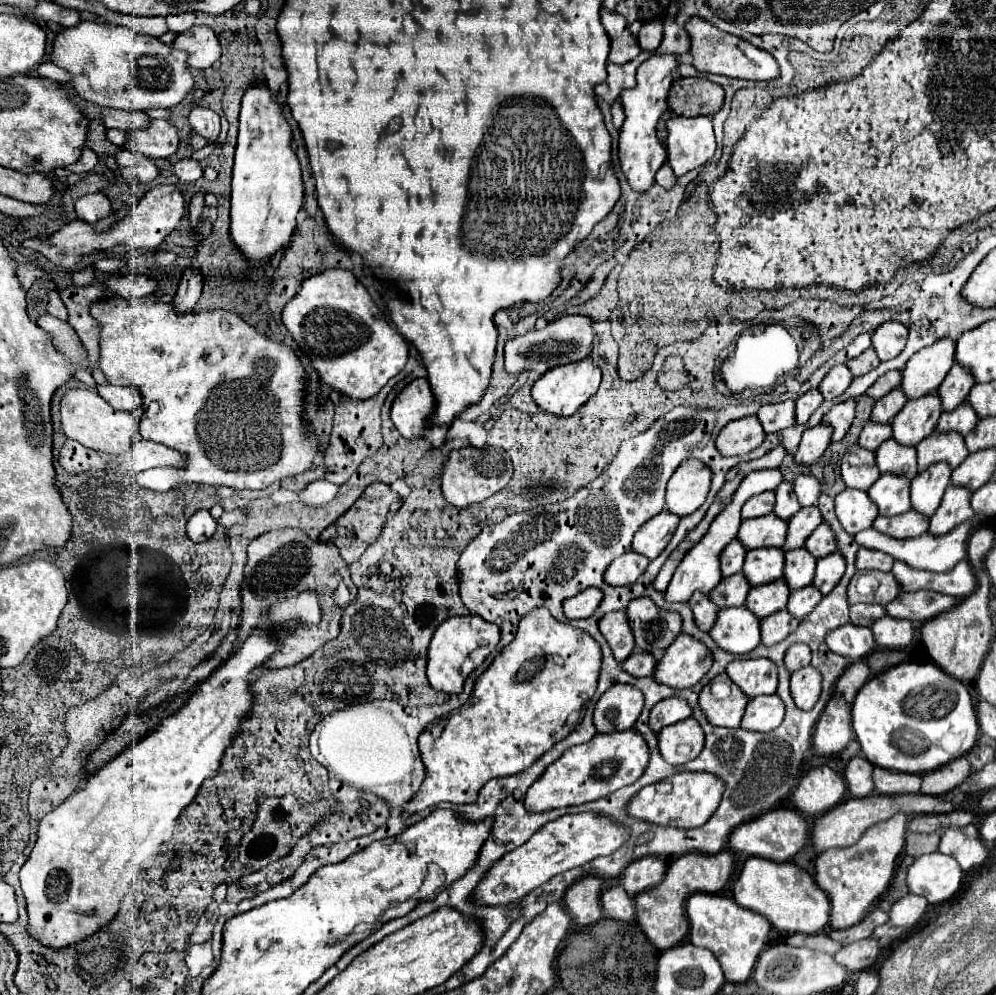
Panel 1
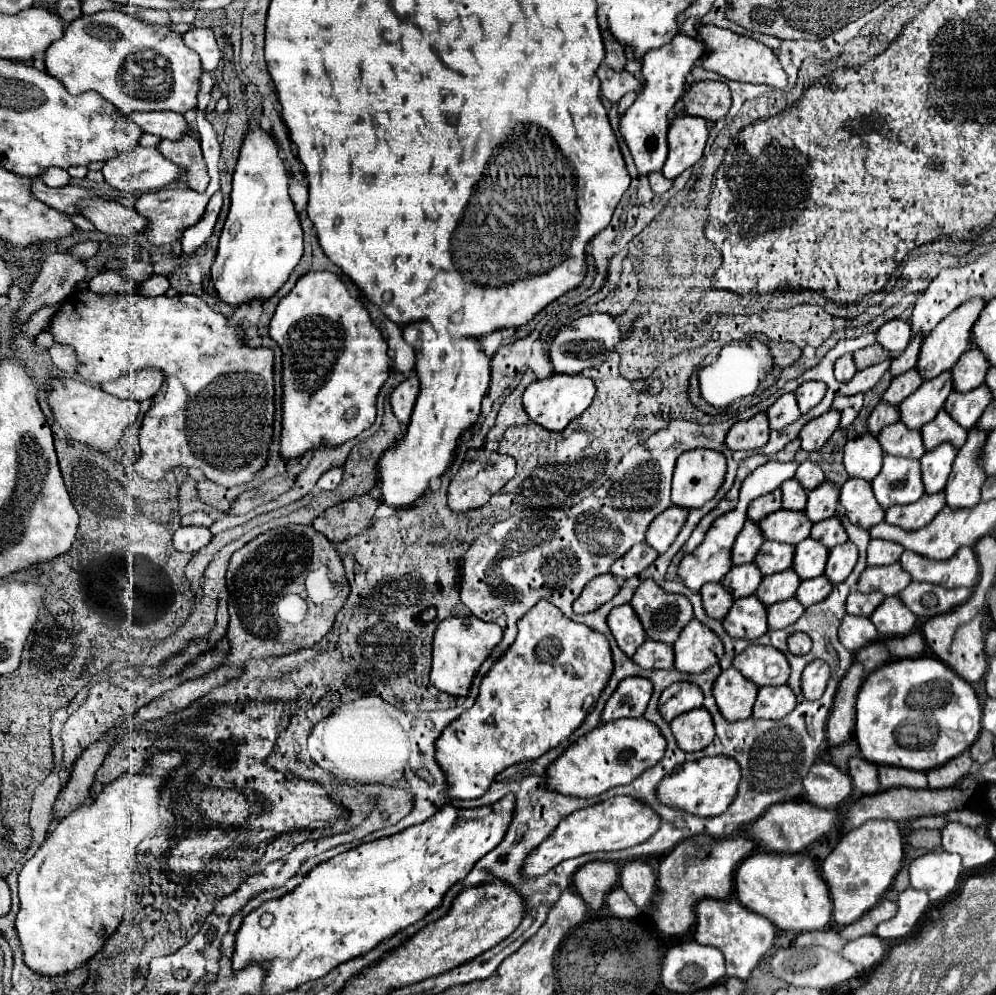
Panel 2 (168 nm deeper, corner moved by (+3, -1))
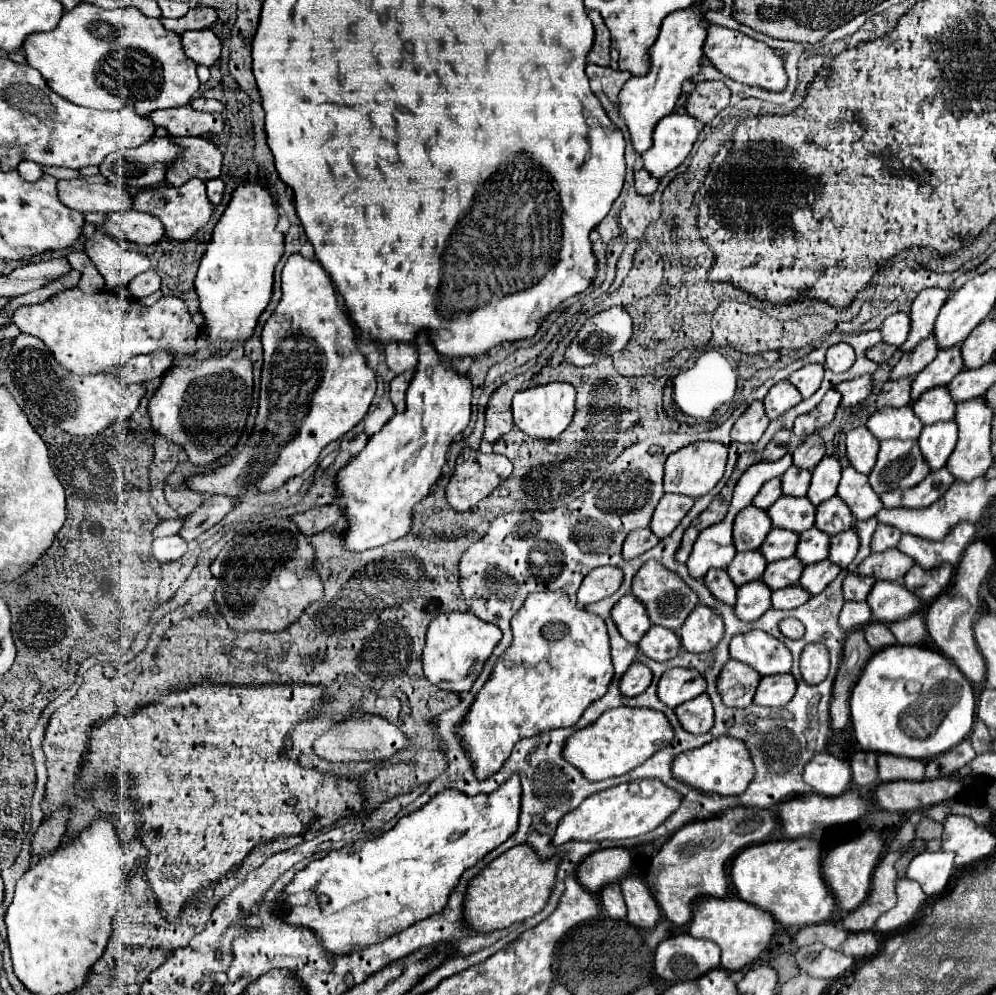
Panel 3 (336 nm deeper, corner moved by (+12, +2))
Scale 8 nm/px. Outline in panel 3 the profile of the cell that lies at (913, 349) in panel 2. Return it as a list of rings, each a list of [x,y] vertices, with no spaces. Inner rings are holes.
[[[926,288],[918,294],[918,298],[912,304],[912,330],[908,340],[900,346],[900,350],[908,352],[910,348],[916,346],[916,342],[922,342],[930,332],[934,330],[934,320],[938,318],[938,312],[942,304],[948,300],[950,292],[942,288]]]

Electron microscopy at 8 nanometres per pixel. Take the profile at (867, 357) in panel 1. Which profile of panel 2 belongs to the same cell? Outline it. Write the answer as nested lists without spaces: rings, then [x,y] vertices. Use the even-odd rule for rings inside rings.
[[[879,343],[871,345],[871,347],[865,347],[865,349],[859,349],[853,353],[853,359],[855,359],[855,367],[857,369],[865,369],[865,367],[871,367],[879,361],[885,361],[885,359],[891,359],[891,353],[887,353],[885,349],[879,347]]]

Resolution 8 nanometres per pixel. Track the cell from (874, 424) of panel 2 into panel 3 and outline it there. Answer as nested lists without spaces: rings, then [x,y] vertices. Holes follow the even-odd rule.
[[[904,376],[902,380],[888,380],[882,388],[882,392],[878,394],[878,408],[900,408],[900,406],[908,406],[912,402],[910,398],[910,384],[912,378]]]

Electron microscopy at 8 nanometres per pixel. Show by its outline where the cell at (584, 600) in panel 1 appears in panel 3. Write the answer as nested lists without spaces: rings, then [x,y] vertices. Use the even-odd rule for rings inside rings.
[[[618,566],[594,568],[582,582],[578,590],[578,604],[588,606],[610,594],[614,594],[622,584],[622,570]]]

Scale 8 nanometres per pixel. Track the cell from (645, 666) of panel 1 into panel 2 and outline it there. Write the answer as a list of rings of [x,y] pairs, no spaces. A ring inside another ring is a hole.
[[[645,641],[631,659],[643,669],[671,669],[673,647],[661,641]]]

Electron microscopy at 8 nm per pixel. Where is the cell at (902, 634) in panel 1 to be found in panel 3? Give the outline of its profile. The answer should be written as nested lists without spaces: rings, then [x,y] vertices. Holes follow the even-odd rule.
[[[878,580],[870,590],[868,604],[872,608],[872,616],[878,622],[896,622],[908,618],[920,604],[918,596],[904,588],[900,582]]]

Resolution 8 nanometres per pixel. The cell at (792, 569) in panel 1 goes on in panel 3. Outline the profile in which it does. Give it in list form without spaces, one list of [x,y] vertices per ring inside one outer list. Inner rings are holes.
[[[814,526],[800,534],[796,554],[804,564],[814,564],[828,558],[828,548],[830,548],[830,536]]]

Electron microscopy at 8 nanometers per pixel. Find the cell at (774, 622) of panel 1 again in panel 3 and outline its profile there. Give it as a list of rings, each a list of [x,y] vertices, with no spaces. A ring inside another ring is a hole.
[[[800,584],[772,592],[772,606],[778,610],[792,610],[792,608],[802,606],[808,600],[810,600],[810,594]]]

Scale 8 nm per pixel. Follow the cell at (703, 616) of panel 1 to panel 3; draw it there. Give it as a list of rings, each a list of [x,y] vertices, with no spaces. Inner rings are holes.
[[[712,568],[712,570],[706,574],[706,584],[708,584],[708,588],[712,590],[712,594],[714,594],[718,600],[722,600],[722,602],[726,602],[726,604],[734,604],[734,600],[736,600],[736,590],[738,590],[738,588],[732,584],[726,568]]]

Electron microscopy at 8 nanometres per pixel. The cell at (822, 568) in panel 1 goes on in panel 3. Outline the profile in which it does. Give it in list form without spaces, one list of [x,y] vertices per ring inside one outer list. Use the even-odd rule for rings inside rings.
[[[850,528],[846,532],[840,532],[836,536],[832,536],[832,542],[830,542],[830,560],[840,564],[842,568],[846,568],[854,558],[856,558],[856,552],[858,552],[858,546],[860,546],[860,538],[858,538],[858,532],[856,528]]]

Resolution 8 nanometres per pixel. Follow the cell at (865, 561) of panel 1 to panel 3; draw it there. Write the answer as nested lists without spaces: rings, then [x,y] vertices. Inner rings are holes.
[[[878,524],[874,536],[872,536],[872,550],[874,552],[884,552],[888,548],[896,548],[902,532],[898,528],[886,528],[886,524]]]

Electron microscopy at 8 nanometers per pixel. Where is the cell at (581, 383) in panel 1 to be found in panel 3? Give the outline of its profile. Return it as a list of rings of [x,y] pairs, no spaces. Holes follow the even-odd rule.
[[[554,382],[554,384],[522,390],[522,392],[514,394],[514,400],[512,400],[514,426],[532,438],[542,438],[542,440],[558,438],[572,422],[574,396],[576,396],[574,386],[566,384],[566,382]]]

